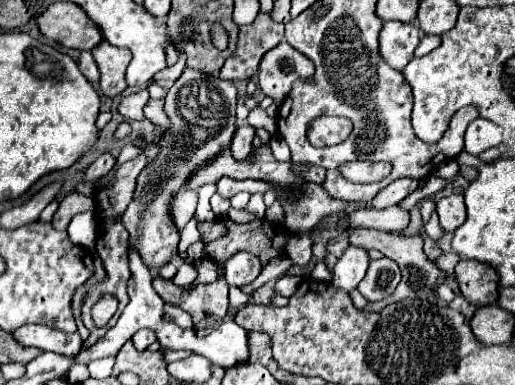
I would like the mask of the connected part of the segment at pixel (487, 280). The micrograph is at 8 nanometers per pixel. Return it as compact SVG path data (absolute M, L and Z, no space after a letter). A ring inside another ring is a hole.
M462 259L454 271L462 295L476 307L494 305L498 301L498 273L492 265Z

